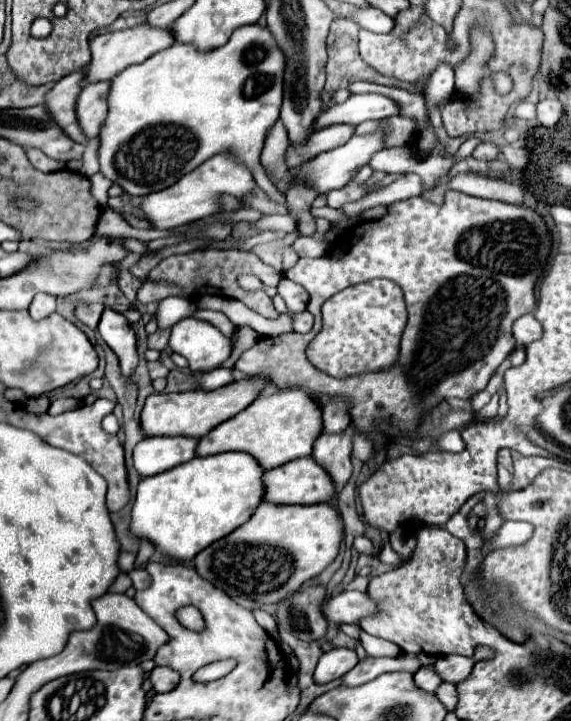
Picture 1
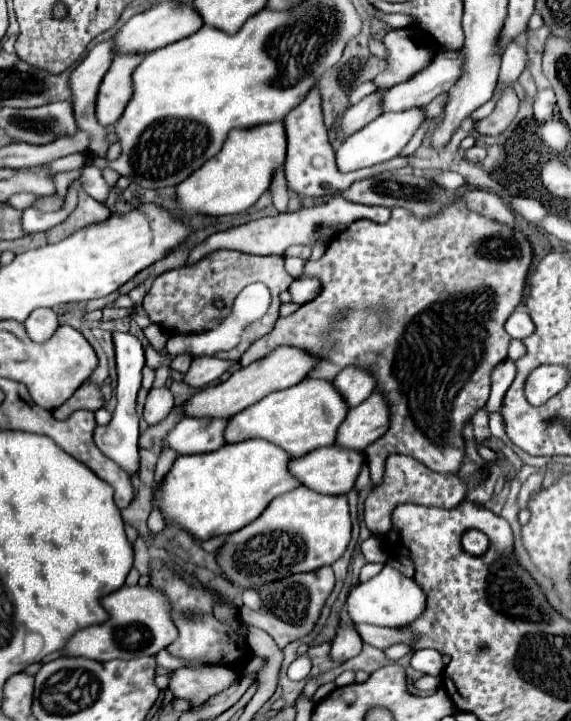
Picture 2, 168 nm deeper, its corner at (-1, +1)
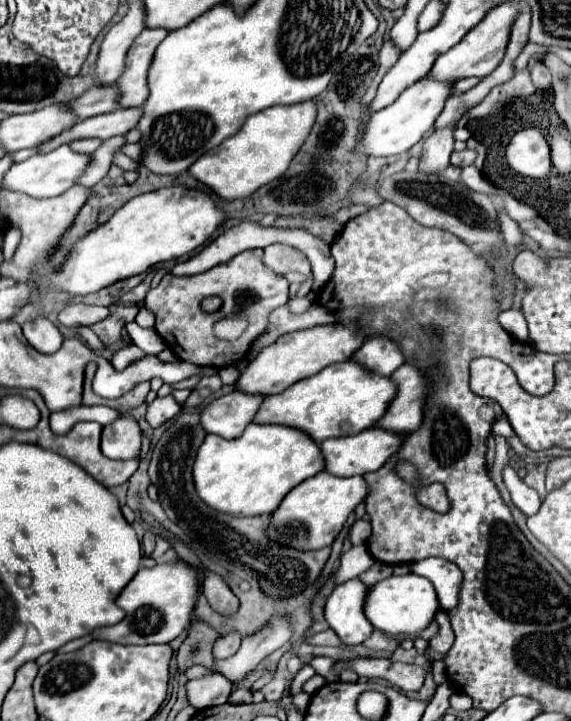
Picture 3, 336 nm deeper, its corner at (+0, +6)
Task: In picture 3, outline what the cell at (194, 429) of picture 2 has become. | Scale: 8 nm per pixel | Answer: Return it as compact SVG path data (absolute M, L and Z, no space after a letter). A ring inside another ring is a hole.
M233 391L219 399L213 399L201 409L201 425L207 433L221 435L225 439L235 439L243 429L253 423L265 395L251 395L243 391Z

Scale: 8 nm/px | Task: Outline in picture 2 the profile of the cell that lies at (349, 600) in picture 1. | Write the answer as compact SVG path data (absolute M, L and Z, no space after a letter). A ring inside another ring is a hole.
M384 566L384 570L378 576L374 576L372 580L362 582L356 588L352 588L348 594L348 600L346 600L346 610L354 624L366 622L366 624L388 626L388 628L396 628L396 626L414 622L422 614L424 606L426 606L426 596L420 590L420 586L412 578L402 576L398 570L394 570L390 566Z

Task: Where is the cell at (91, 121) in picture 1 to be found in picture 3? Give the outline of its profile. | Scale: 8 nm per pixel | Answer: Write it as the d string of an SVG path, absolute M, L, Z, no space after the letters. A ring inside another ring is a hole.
M145 29L131 45L123 75L117 79L121 107L141 107L147 101L147 73L157 45L167 37L165 29Z

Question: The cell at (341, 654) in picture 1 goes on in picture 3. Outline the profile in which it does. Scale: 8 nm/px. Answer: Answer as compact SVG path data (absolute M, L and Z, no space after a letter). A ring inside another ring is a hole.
M349 579L337 585L327 599L325 619L345 645L363 643L373 633L373 627L363 613L363 597L367 597L367 587L369 585L361 579Z

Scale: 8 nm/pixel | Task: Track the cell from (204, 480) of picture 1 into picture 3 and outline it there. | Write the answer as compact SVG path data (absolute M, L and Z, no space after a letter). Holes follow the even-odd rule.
M251 423L241 437L237 439L223 439L215 435L207 435L203 445L197 451L197 459L193 465L193 481L197 495L211 505L213 509L237 517L251 517L251 515L263 515L273 513L283 497L297 487L301 481L313 477L315 473L323 471L323 453L319 449L319 443L315 443L307 433L295 429L295 427L281 427L281 425L257 425Z

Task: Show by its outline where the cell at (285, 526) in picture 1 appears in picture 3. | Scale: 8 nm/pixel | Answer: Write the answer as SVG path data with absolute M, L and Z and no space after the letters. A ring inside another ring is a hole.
M327 471L309 477L299 487L291 489L285 499L281 501L279 509L273 511L269 535L283 545L291 545L301 551L315 551L321 547L329 547L341 527L345 525L347 517L357 509L361 501L367 499L369 485L363 477L335 477Z

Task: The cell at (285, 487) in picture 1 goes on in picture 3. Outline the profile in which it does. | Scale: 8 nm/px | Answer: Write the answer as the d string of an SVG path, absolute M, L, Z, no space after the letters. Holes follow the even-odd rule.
M371 427L367 431L361 431L351 437L339 437L339 439L325 439L321 443L323 455L325 455L325 471L337 477L351 477L351 475L365 475L371 473L387 463L391 455L399 451L403 445L405 433L399 431L389 431L381 427Z

